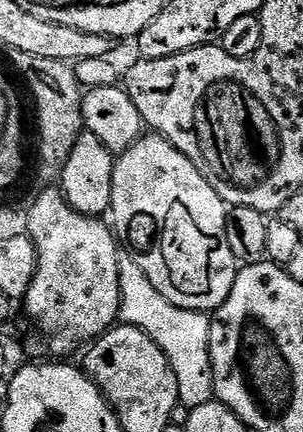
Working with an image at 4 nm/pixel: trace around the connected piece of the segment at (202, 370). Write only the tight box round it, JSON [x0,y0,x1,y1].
[118,255,214,410]

